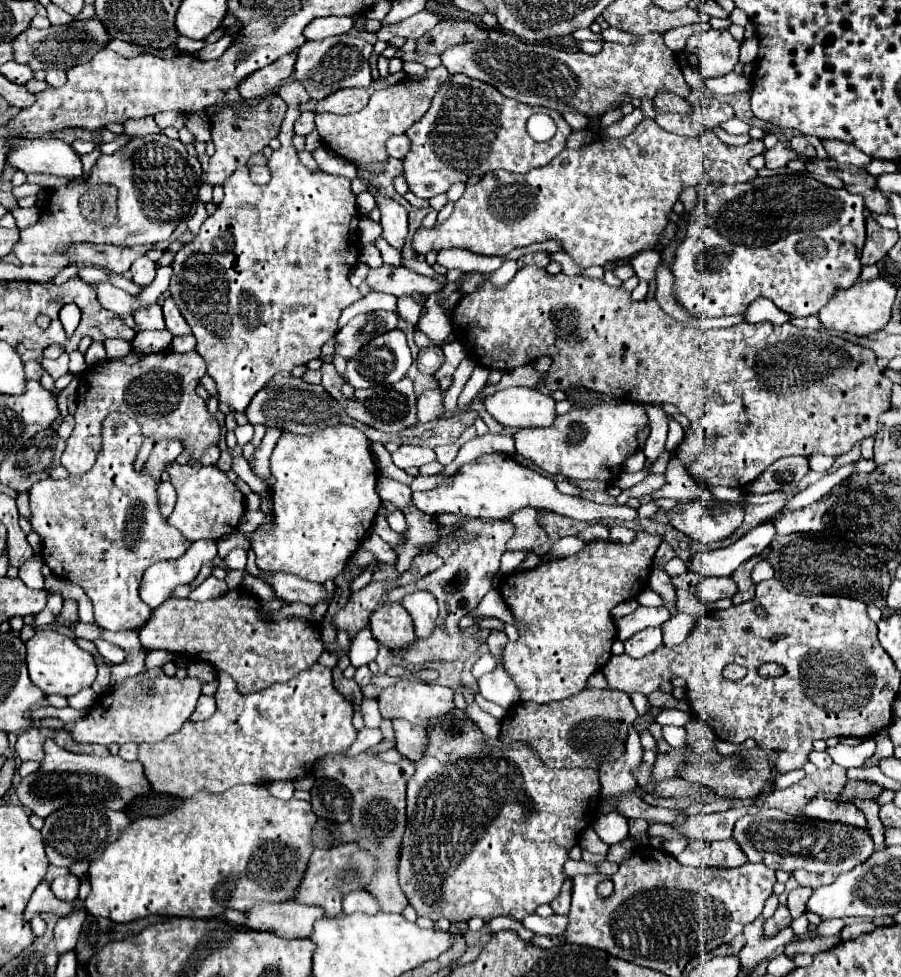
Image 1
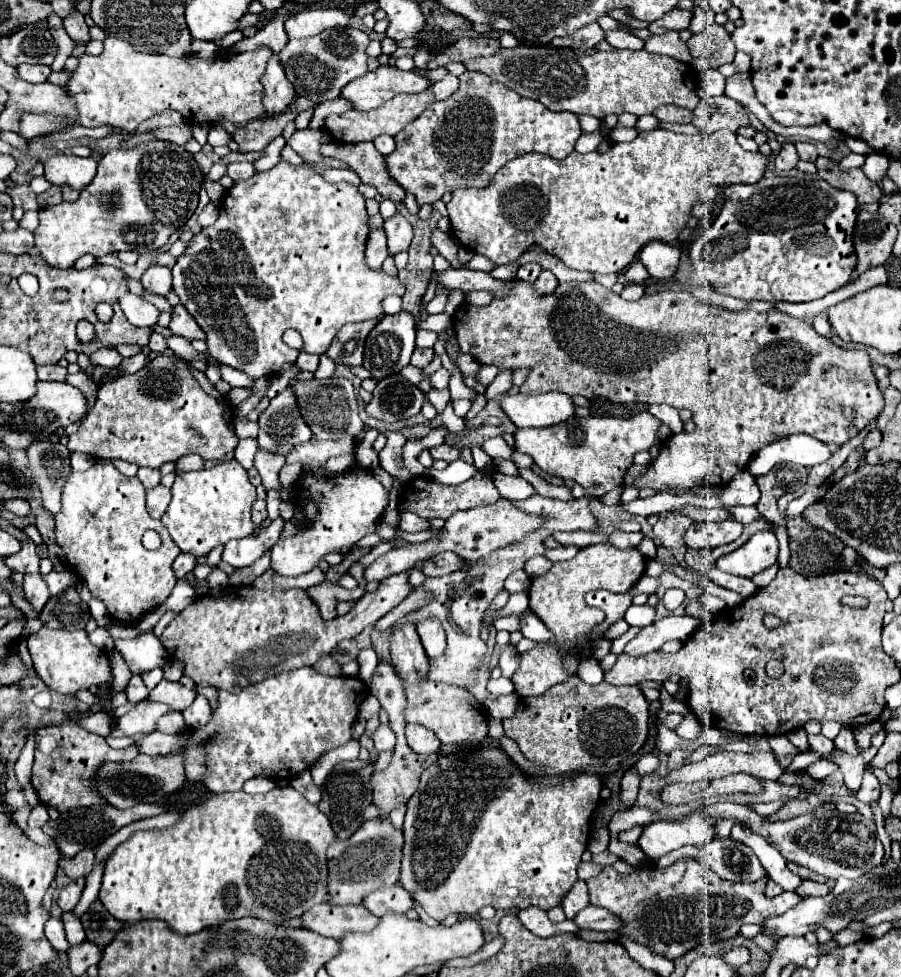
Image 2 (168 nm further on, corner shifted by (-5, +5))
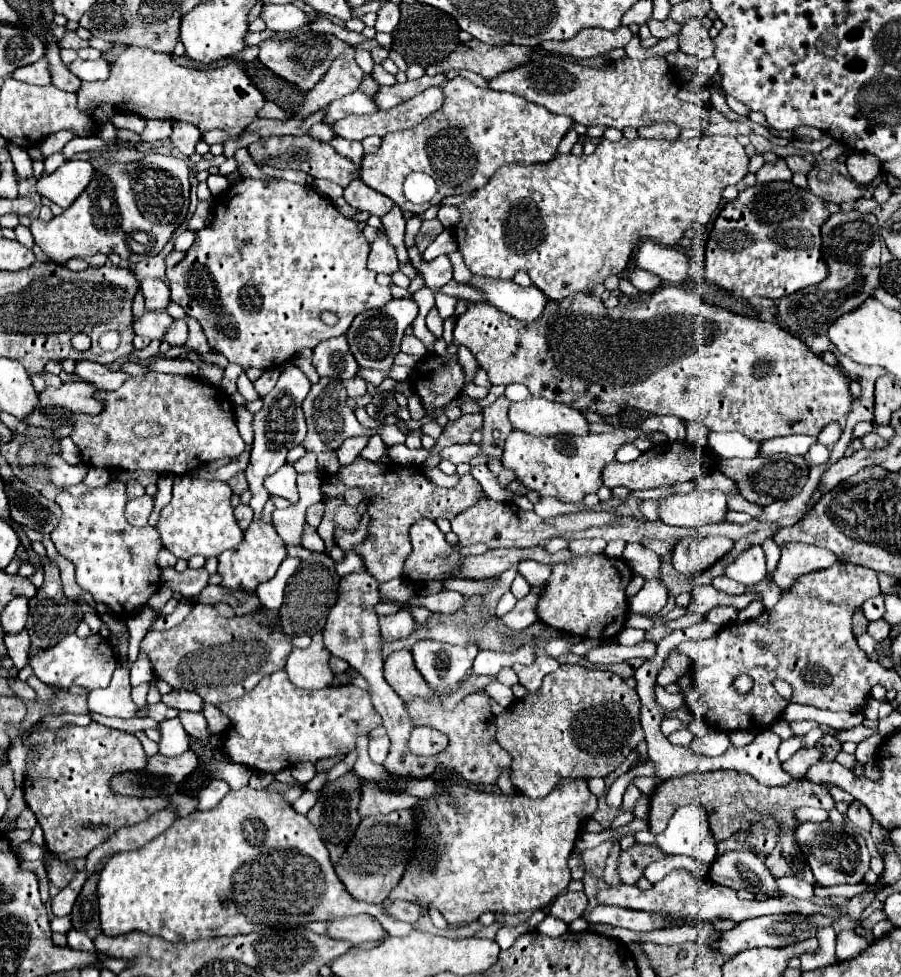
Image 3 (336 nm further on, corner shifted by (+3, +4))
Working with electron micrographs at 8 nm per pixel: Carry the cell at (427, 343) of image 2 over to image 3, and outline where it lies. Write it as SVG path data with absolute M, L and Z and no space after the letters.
M406 335L406 337L402 339L400 351L404 351L404 353L412 353L412 355L426 355L426 347L424 347L424 343L422 343L418 337L414 337L414 335Z

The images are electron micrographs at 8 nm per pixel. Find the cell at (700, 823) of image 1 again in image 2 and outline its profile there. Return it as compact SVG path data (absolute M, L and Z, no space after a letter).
M738 824L738 826L732 828L732 838L740 840L742 844L746 844L748 848L754 850L754 854L758 856L758 860L766 868L768 876L776 884L780 884L784 890L796 890L798 888L798 884L802 880L786 868L784 856L766 838L762 838L760 834L752 832L748 826L742 826L742 824Z

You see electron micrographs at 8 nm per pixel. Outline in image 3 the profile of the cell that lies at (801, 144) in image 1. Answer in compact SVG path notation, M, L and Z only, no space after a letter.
M788 155L788 157L786 157L786 163L788 163L788 167L790 167L792 171L808 173L808 171L812 169L812 165L810 165L804 157L800 157L800 155Z

